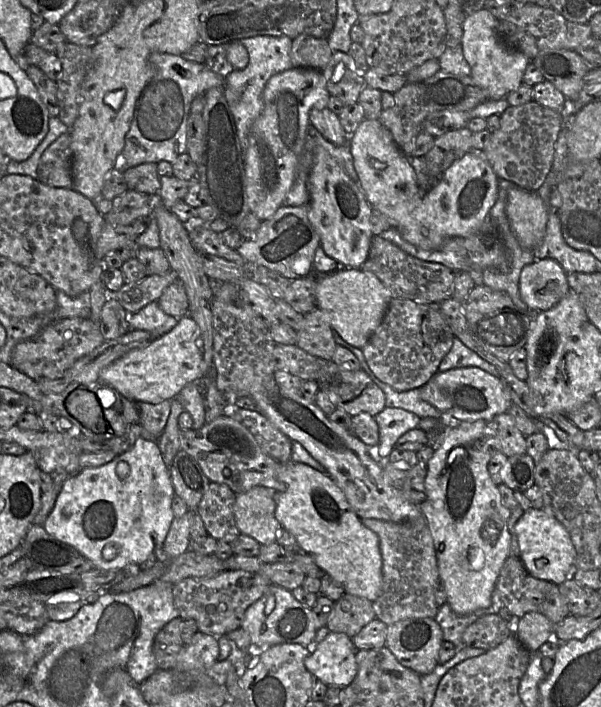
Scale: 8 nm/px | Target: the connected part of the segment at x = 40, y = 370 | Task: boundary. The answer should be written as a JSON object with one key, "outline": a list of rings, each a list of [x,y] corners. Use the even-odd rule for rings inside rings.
{"outline":[[[65,318],[46,326],[34,339],[18,343],[11,357],[11,365],[30,378],[63,378],[64,373],[78,359],[92,352],[105,341],[100,324],[90,318]]]}

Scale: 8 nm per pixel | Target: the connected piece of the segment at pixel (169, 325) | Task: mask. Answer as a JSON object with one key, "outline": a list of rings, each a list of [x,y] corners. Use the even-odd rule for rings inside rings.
{"outline":[[[153,301],[137,312],[130,313],[128,317],[129,330],[145,330],[158,336],[172,330],[178,319],[166,314],[159,306],[158,301]]]}

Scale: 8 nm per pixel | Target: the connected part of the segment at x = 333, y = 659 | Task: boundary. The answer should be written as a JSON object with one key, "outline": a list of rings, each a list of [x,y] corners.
{"outline":[[[330,631],[311,647],[304,665],[316,680],[327,686],[345,688],[358,672],[356,652],[348,635]]]}

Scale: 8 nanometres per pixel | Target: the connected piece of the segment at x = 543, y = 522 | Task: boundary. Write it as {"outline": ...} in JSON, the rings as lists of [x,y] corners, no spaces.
{"outline":[[[531,508],[524,512],[515,525],[519,557],[535,578],[561,584],[574,570],[576,549],[566,528],[544,509]]]}

